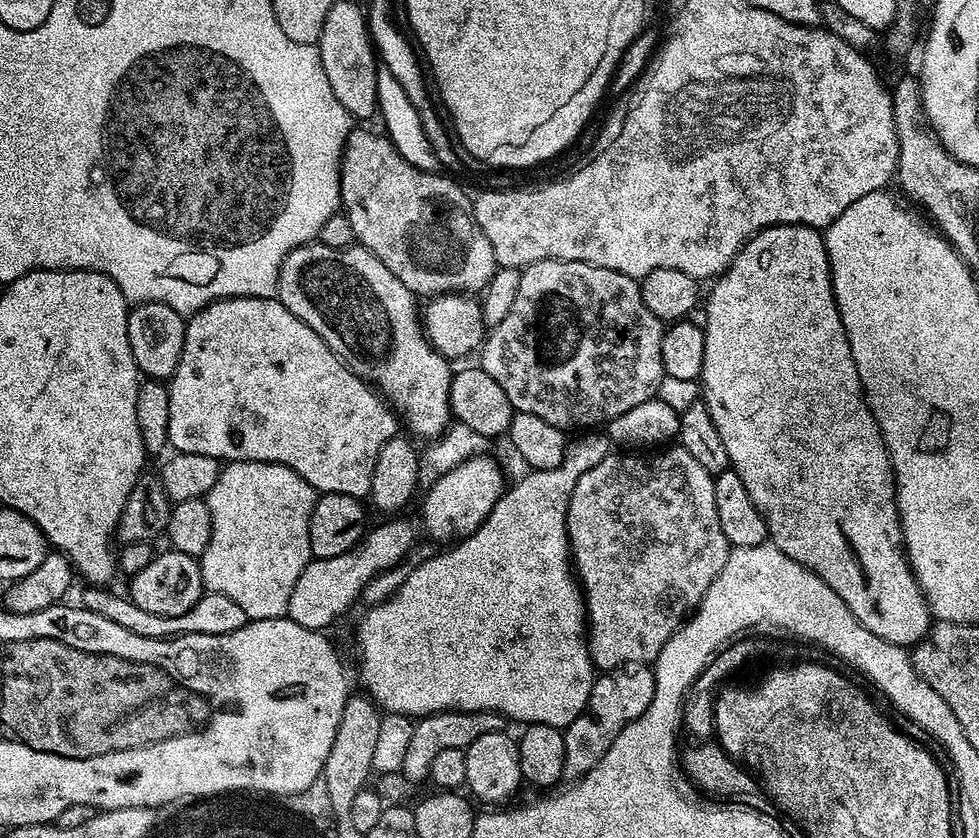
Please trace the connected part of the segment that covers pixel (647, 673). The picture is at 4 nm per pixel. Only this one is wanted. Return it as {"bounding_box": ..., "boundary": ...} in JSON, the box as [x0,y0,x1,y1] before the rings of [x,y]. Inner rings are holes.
{"bounding_box":[563,664,656,782],"boundary":[[[627,664],[625,668],[614,668],[597,675],[592,681],[592,693],[584,712],[574,718],[567,728],[563,729],[566,742],[566,766],[564,775],[575,782],[581,776],[602,762],[606,750],[614,746],[614,738],[622,734],[622,730],[637,720],[650,706],[656,689],[655,671],[647,664]]]}

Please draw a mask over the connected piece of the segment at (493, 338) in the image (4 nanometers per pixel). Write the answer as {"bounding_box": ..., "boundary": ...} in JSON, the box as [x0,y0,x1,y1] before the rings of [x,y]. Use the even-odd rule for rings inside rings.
{"bounding_box":[478,260,665,430],"boundary":[[[543,260],[529,264],[521,271],[514,306],[510,306],[510,314],[506,314],[506,318],[502,318],[502,322],[495,324],[485,335],[484,343],[478,352],[478,364],[486,374],[490,374],[490,378],[494,378],[494,382],[498,382],[498,386],[502,386],[502,390],[506,390],[506,398],[510,398],[516,412],[538,414],[538,418],[550,422],[550,426],[558,426],[565,430],[592,430],[597,426],[607,425],[608,421],[618,418],[618,414],[626,414],[626,410],[655,397],[658,386],[665,376],[662,366],[662,334],[665,327],[665,321],[658,319],[646,306],[639,283],[633,277],[618,270],[606,270],[602,266],[577,260]]]}

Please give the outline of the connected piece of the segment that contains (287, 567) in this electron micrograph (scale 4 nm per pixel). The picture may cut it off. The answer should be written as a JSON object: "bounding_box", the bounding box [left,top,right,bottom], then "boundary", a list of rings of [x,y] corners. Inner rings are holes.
{"bounding_box":[199,460,318,620],"boundary":[[[234,460],[221,467],[218,482],[210,486],[207,497],[212,534],[206,550],[199,556],[200,577],[208,592],[232,598],[242,606],[249,620],[278,620],[289,615],[294,582],[314,558],[310,550],[310,514],[318,499],[315,488],[294,470],[281,464],[257,460]]]}

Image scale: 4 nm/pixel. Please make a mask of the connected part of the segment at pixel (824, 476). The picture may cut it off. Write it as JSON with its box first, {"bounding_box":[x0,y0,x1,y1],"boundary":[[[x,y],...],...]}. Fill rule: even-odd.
{"bounding_box":[698,224,930,646],"boundary":[[[775,224],[763,228],[745,242],[740,253],[732,259],[732,265],[715,277],[712,286],[708,305],[704,308],[708,317],[702,320],[704,353],[698,383],[702,389],[702,401],[722,438],[722,446],[726,446],[731,471],[742,478],[746,494],[750,494],[754,506],[758,506],[758,514],[762,514],[768,527],[768,540],[778,546],[786,558],[794,558],[794,562],[818,574],[818,578],[822,578],[822,582],[826,582],[826,586],[830,586],[830,590],[834,590],[834,594],[838,594],[838,598],[850,606],[850,614],[854,614],[854,618],[858,618],[858,622],[862,622],[870,634],[888,644],[914,646],[930,627],[928,603],[924,600],[912,567],[908,564],[908,555],[904,552],[904,535],[896,509],[896,479],[892,473],[888,447],[864,396],[864,387],[858,378],[858,366],[854,366],[854,354],[850,354],[848,335],[842,326],[842,318],[832,293],[832,271],[821,229],[805,224]]]}

